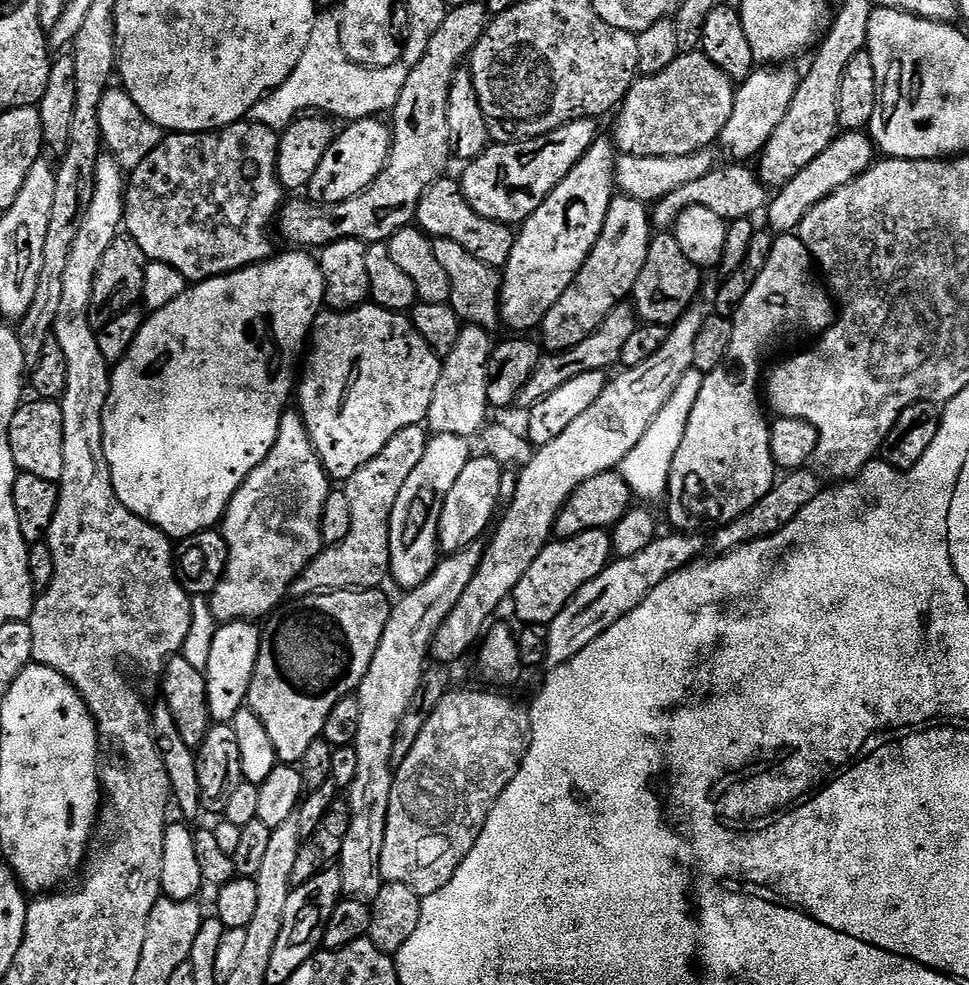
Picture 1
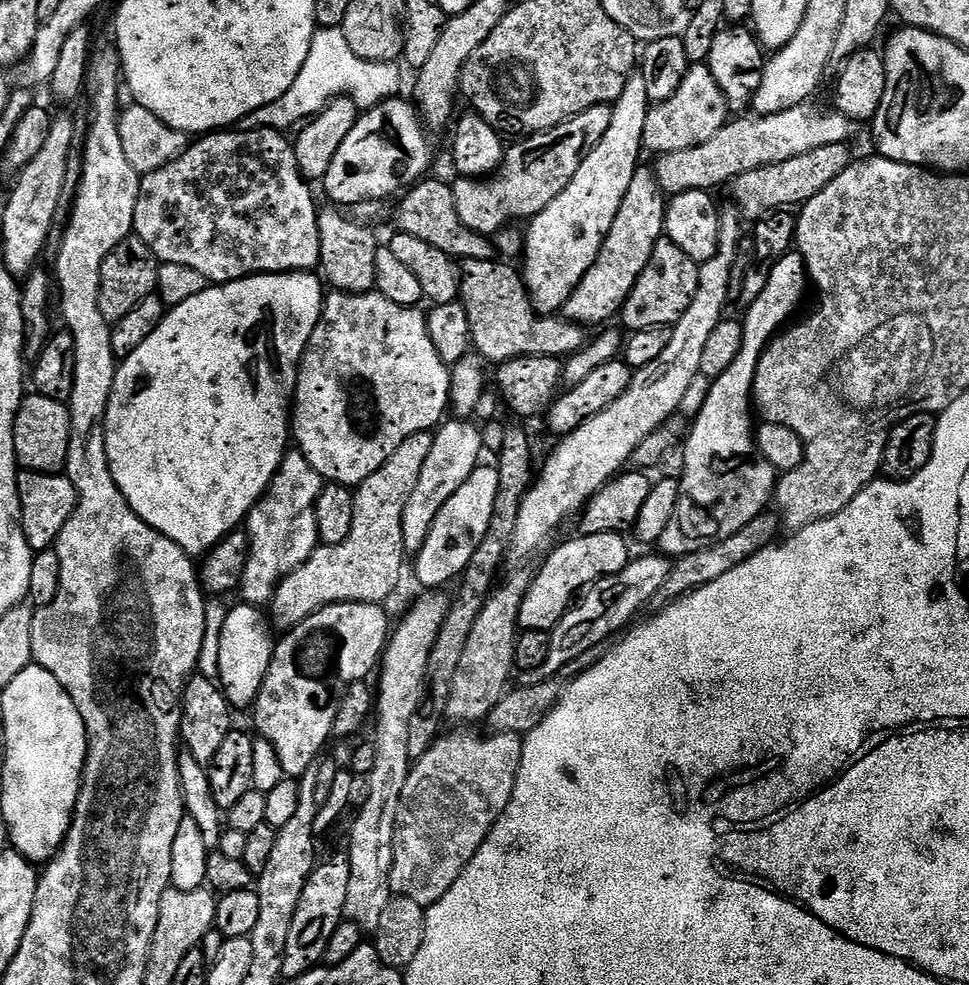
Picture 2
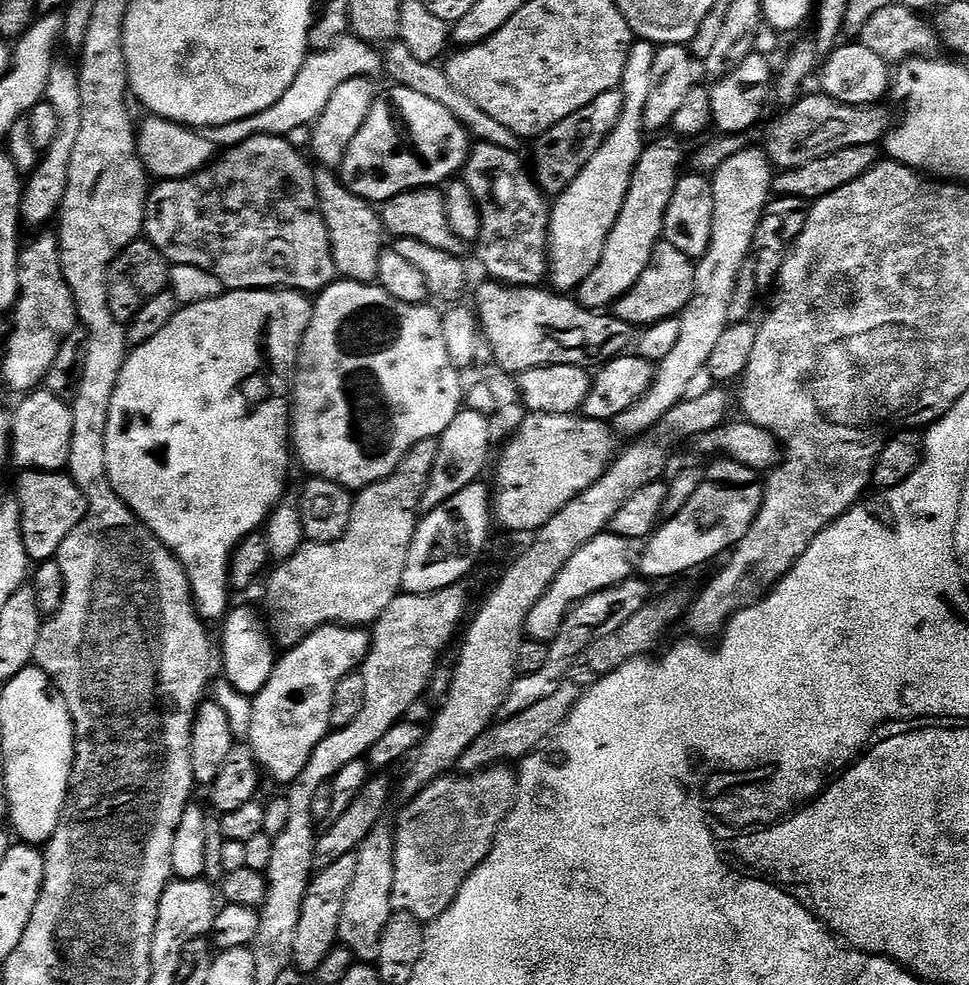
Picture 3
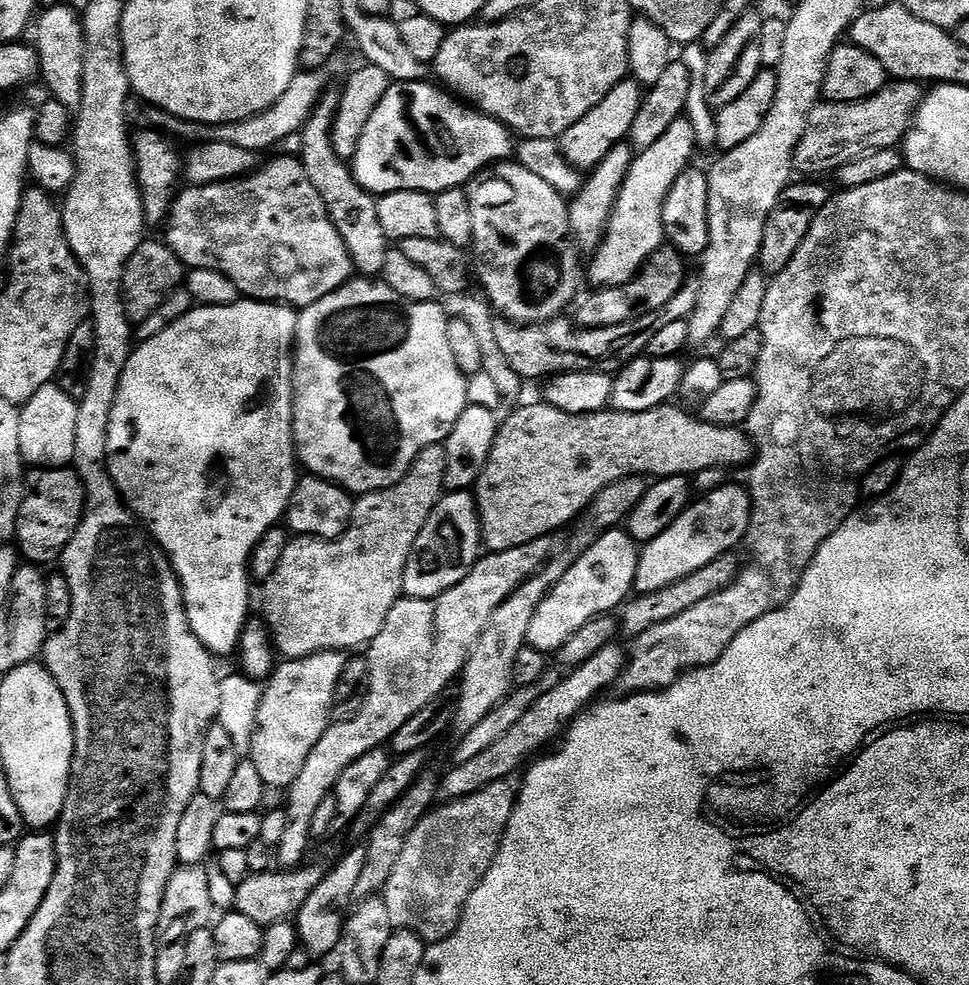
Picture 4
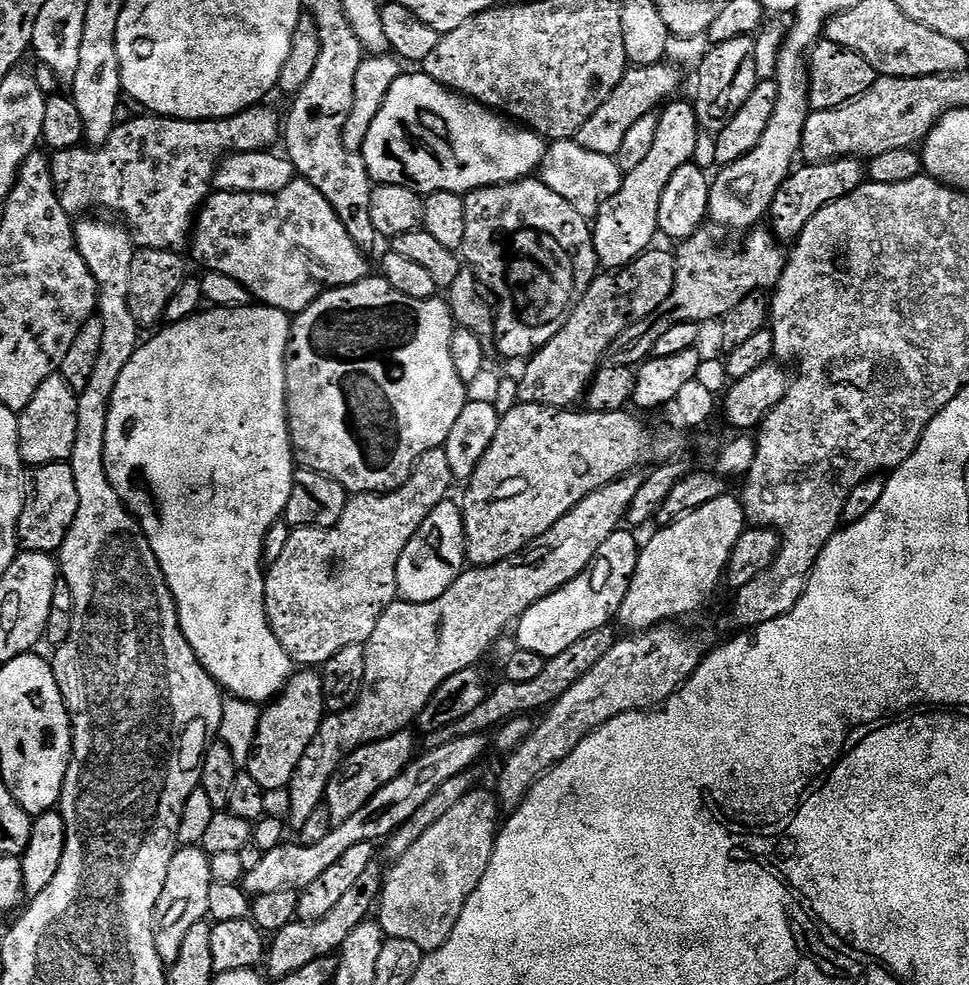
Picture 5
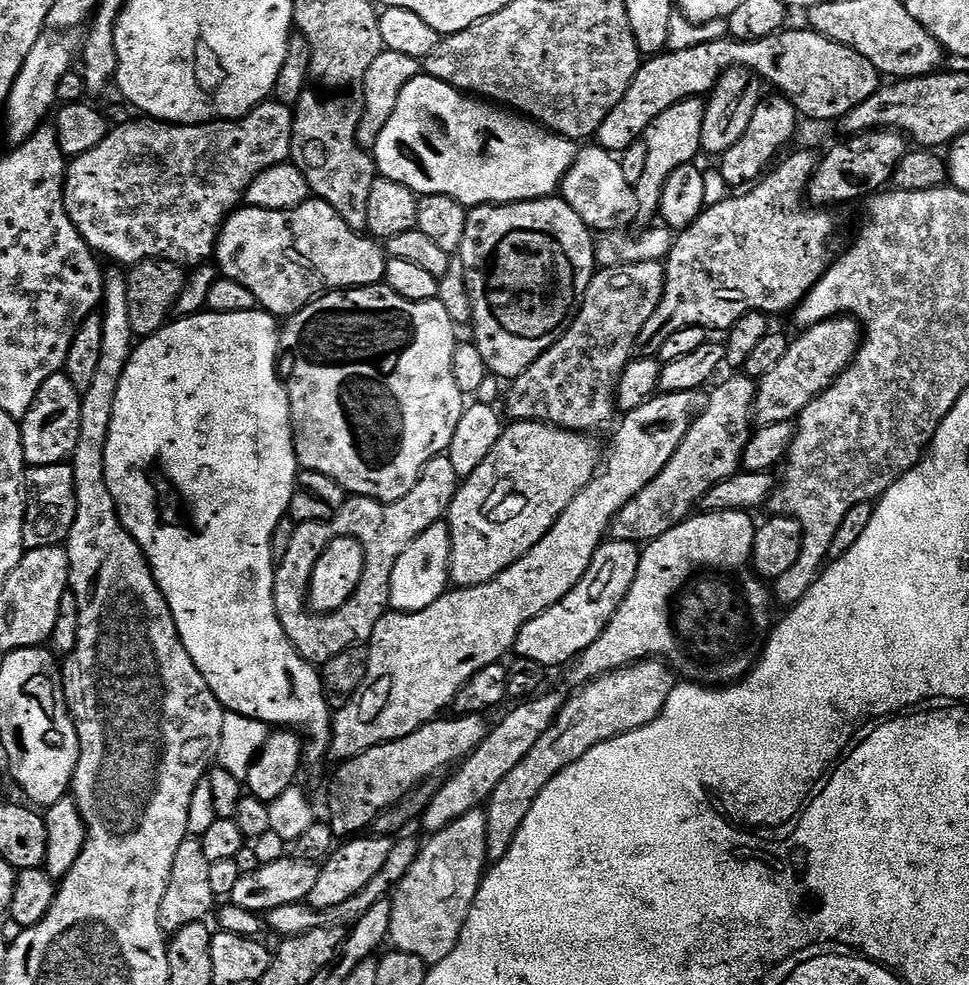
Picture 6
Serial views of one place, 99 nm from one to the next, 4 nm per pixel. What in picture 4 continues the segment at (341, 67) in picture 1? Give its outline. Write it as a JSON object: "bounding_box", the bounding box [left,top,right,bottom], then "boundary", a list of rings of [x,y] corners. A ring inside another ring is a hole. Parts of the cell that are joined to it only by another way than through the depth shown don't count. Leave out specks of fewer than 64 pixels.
{"bounding_box":[140,70,325,154],"boundary":[[[320,70],[297,71],[294,82],[290,82],[286,94],[282,94],[282,98],[278,98],[278,102],[274,102],[274,106],[270,106],[265,112],[260,112],[257,116],[251,116],[233,124],[195,124],[193,120],[183,120],[162,111],[160,108],[155,108],[152,104],[142,103],[140,128],[150,132],[163,132],[165,136],[176,142],[189,140],[187,143],[192,146],[199,143],[226,142],[230,146],[242,146],[242,150],[263,154],[267,148],[272,148],[275,144],[290,139],[292,135],[293,139],[303,129],[304,121],[308,119],[322,89],[325,87],[325,85],[323,86],[324,74]]]}

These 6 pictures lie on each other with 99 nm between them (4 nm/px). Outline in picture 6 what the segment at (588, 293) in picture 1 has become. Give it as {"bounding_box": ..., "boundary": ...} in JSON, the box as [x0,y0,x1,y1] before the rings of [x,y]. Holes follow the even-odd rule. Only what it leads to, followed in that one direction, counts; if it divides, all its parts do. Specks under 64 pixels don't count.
{"bounding_box":[635,98,705,217],"boundary":[[[700,98],[678,102],[670,106],[670,110],[663,112],[644,133],[642,141],[646,148],[646,170],[635,186],[639,215],[655,217],[666,178],[670,178],[670,174],[674,174],[678,166],[693,163],[697,159],[696,155],[701,155],[699,135],[702,133],[705,105],[705,101]]]}

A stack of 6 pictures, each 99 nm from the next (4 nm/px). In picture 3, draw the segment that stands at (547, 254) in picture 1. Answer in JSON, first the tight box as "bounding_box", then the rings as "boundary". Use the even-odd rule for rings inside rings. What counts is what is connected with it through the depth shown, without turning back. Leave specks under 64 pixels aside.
{"bounding_box":[548,39,657,294],"boundary":[[[637,39],[632,47],[628,49],[628,61],[626,70],[620,79],[620,88],[624,94],[622,102],[622,114],[614,126],[614,130],[606,138],[606,142],[586,162],[586,166],[574,178],[574,182],[569,184],[563,192],[555,197],[550,208],[548,217],[548,276],[551,287],[560,294],[572,294],[580,287],[580,283],[598,266],[602,258],[602,250],[606,246],[606,238],[622,210],[622,202],[626,202],[626,194],[630,190],[630,182],[634,170],[638,166],[638,158],[644,153],[646,147],[646,129],[643,122],[643,110],[646,105],[646,98],[649,97],[650,70],[654,63],[657,45],[649,44],[647,40]]]}

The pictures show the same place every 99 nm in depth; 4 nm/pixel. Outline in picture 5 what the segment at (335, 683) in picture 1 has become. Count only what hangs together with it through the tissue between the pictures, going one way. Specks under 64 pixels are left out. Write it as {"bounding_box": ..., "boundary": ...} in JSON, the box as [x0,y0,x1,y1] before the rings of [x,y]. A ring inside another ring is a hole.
{"bounding_box":[246,670,325,794],"boundary":[[[316,670],[297,671],[288,679],[288,684],[280,691],[279,696],[261,711],[258,730],[252,743],[252,755],[248,758],[246,770],[250,778],[254,778],[254,782],[258,782],[258,786],[264,788],[265,793],[272,794],[279,788],[280,791],[287,789],[288,784],[294,778],[294,770],[298,770],[298,762],[302,762],[302,754],[306,754],[306,746],[314,742],[314,734],[318,734],[325,715],[322,678],[320,672]]]}

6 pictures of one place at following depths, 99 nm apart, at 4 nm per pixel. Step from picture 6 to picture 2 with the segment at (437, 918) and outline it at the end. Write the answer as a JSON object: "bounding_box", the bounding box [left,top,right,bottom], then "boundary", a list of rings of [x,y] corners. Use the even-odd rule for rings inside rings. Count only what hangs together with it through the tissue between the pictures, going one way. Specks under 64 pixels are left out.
{"bounding_box":[388,730,524,906],"boundary":[[[456,730],[453,736],[447,734],[437,738],[431,746],[426,750],[426,754],[422,754],[420,760],[415,761],[409,767],[408,777],[406,778],[406,786],[402,786],[402,802],[398,802],[398,818],[396,819],[396,829],[394,830],[394,858],[392,859],[392,869],[390,870],[390,878],[388,885],[391,886],[396,896],[405,896],[414,902],[418,902],[422,906],[437,904],[444,895],[450,890],[450,886],[454,886],[454,882],[462,874],[462,870],[474,858],[474,854],[478,854],[478,850],[482,846],[482,842],[490,834],[492,827],[498,822],[498,818],[506,810],[506,806],[510,802],[510,798],[514,794],[514,786],[518,778],[518,770],[522,762],[522,750],[524,749],[524,741],[515,732],[497,732],[495,734],[487,734],[488,736],[471,736],[471,731]]]}

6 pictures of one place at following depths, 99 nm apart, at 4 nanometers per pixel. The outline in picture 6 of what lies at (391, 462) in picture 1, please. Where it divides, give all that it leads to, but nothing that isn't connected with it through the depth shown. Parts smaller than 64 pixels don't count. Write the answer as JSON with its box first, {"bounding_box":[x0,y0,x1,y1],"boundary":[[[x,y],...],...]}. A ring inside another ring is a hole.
{"bounding_box":[274,454,458,666],"boundary":[[[447,454],[436,456],[426,462],[414,490],[410,490],[406,498],[383,504],[369,496],[352,496],[345,499],[342,510],[332,519],[297,524],[286,554],[279,557],[276,564],[274,606],[286,638],[290,638],[294,650],[298,650],[303,660],[322,666],[330,658],[342,654],[342,650],[367,645],[374,634],[374,626],[378,626],[384,613],[389,611],[390,578],[402,550],[406,550],[422,530],[441,523],[447,517],[457,487],[458,477],[450,458]],[[340,536],[353,536],[364,548],[362,582],[358,582],[352,597],[338,610],[323,614],[311,611],[308,583],[312,571],[329,542]]]}

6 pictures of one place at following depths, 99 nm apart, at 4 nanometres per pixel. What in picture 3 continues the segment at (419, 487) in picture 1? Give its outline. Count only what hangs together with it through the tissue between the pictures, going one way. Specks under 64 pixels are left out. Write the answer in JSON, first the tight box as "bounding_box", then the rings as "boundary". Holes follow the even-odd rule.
{"bounding_box":[422,410,492,509],"boundary":[[[462,410],[446,426],[446,430],[438,437],[438,458],[434,458],[434,468],[426,482],[422,504],[425,509],[437,508],[447,496],[458,494],[466,486],[477,483],[484,472],[484,463],[488,460],[488,443],[492,440],[492,432],[488,429],[489,417],[469,410]]]}

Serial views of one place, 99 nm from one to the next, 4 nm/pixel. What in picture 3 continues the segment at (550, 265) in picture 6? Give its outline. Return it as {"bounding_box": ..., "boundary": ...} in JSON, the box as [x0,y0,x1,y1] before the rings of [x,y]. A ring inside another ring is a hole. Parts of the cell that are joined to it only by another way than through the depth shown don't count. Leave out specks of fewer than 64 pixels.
{"bounding_box":[462,144,550,288],"boundary":[[[493,144],[471,145],[468,160],[462,169],[462,179],[476,202],[480,214],[480,236],[474,242],[480,264],[489,272],[493,281],[511,284],[514,288],[534,288],[545,283],[548,276],[548,217],[550,204],[529,169],[519,160],[516,152]]]}

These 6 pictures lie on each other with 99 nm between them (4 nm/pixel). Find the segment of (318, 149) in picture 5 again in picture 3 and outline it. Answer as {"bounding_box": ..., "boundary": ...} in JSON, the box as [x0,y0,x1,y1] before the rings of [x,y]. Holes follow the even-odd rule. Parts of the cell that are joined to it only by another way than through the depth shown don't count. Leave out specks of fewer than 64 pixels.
{"bounding_box":[315,170,386,284],"boundary":[[[320,170],[315,173],[315,177],[316,197],[320,203],[320,213],[326,222],[337,277],[359,284],[373,283],[378,274],[378,258],[386,247],[381,213],[377,209],[375,212],[372,209],[375,207],[369,201],[354,195],[345,187],[335,171]]]}

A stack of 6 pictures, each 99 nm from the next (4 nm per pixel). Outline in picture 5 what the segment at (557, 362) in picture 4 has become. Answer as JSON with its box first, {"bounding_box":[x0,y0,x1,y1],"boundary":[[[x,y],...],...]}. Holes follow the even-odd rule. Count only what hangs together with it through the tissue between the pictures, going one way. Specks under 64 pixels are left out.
{"bounding_box":[607,226,786,369],"boundary":[[[760,226],[749,231],[743,237],[744,244],[735,248],[732,244],[719,244],[708,230],[701,230],[688,240],[679,241],[675,249],[676,277],[674,290],[658,310],[646,318],[631,324],[608,348],[607,363],[611,366],[626,366],[635,369],[652,356],[654,342],[670,330],[670,326],[679,324],[707,325],[707,320],[719,321],[738,302],[748,296],[755,296],[760,288],[775,289],[780,275],[784,273],[786,252],[783,252],[781,241],[772,235],[767,227]]]}

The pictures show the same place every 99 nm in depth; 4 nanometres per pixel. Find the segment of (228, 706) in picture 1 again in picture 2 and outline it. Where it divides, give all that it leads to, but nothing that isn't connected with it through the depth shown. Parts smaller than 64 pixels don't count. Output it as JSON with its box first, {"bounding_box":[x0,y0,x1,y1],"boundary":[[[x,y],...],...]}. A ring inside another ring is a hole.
{"bounding_box":[216,602,274,700],"boundary":[[[243,602],[237,605],[227,611],[220,638],[216,641],[216,678],[223,691],[246,689],[248,699],[252,700],[260,689],[264,674],[268,672],[274,640],[268,634],[269,621],[259,607]]]}

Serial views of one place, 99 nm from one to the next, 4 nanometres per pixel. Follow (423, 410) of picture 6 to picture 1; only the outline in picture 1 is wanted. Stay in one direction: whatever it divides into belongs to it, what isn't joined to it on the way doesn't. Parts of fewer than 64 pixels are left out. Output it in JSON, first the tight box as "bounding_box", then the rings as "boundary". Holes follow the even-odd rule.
{"bounding_box":[298,302,442,481],"boundary":[[[371,302],[349,308],[347,312],[321,311],[312,326],[306,360],[307,356],[308,365],[305,368],[303,365],[302,379],[298,384],[298,411],[304,418],[314,450],[333,481],[348,481],[366,466],[366,462],[370,462],[370,458],[382,454],[382,446],[386,446],[398,430],[423,425],[427,421],[430,398],[434,398],[442,360],[420,337],[407,315],[391,312]]]}

